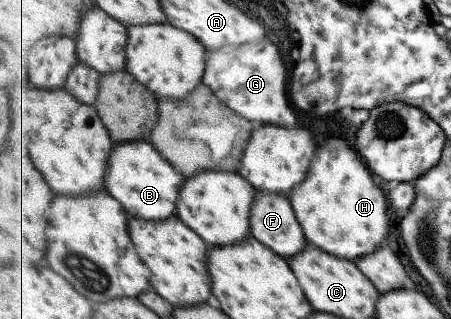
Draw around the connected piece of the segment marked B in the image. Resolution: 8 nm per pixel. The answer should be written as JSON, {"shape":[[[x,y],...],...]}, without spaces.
{"shape":[[[117,141],[107,167],[105,187],[121,201],[130,217],[165,221],[178,215],[179,191],[185,179],[185,173],[165,159],[151,141]]]}

